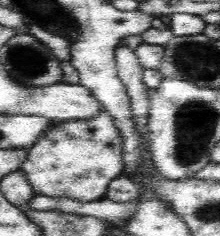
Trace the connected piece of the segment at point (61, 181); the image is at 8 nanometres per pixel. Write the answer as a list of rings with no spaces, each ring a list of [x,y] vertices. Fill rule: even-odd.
[[[102,108],[90,119],[61,122],[48,128],[28,149],[21,171],[35,195],[88,202],[105,198],[110,183],[124,175],[124,167],[120,130]]]

